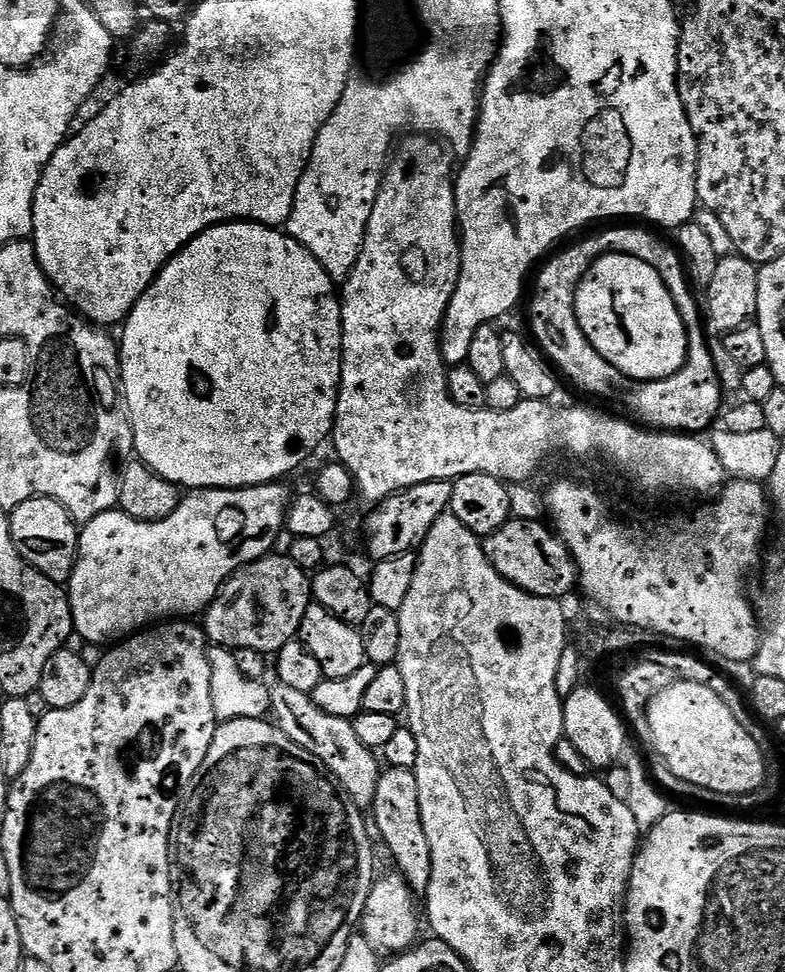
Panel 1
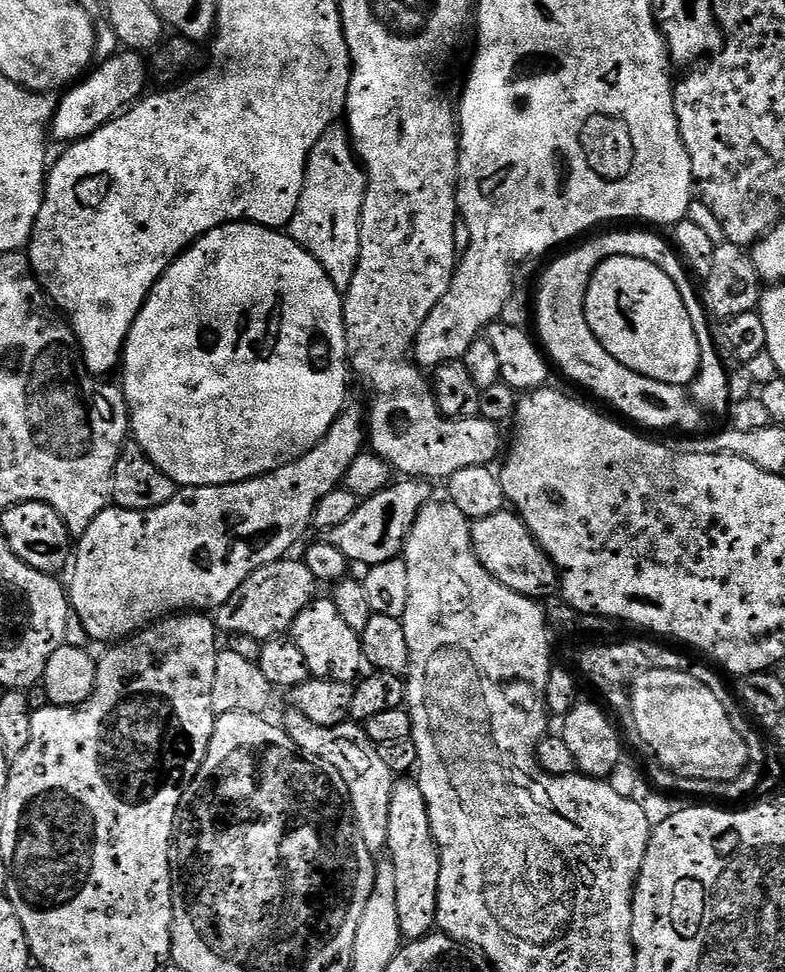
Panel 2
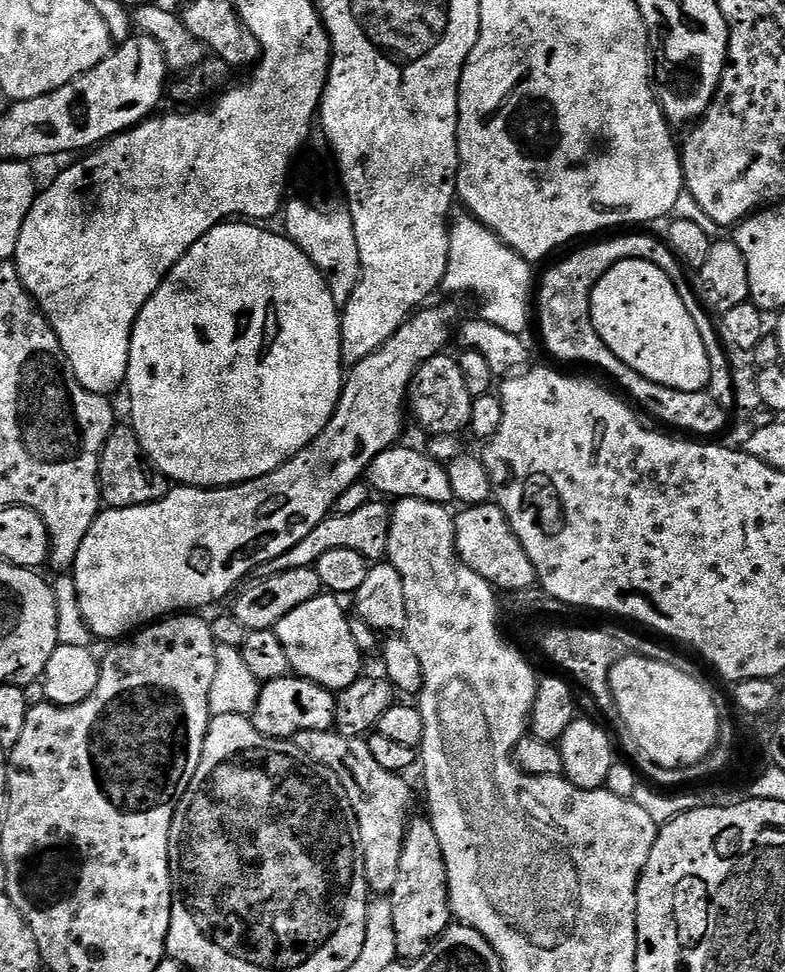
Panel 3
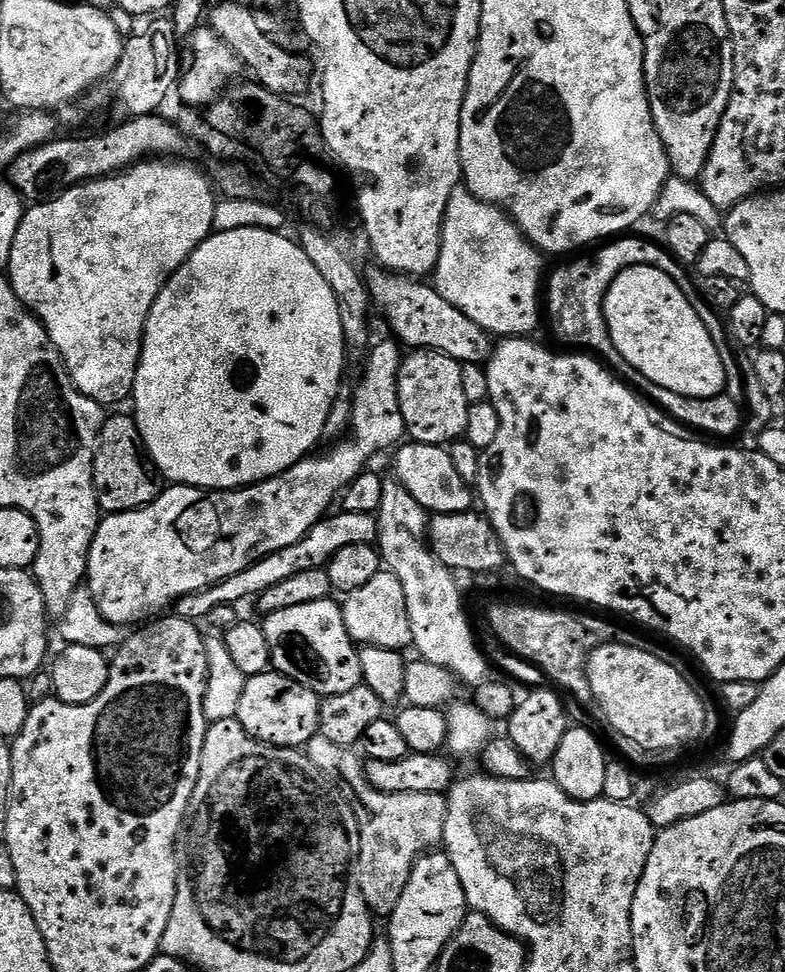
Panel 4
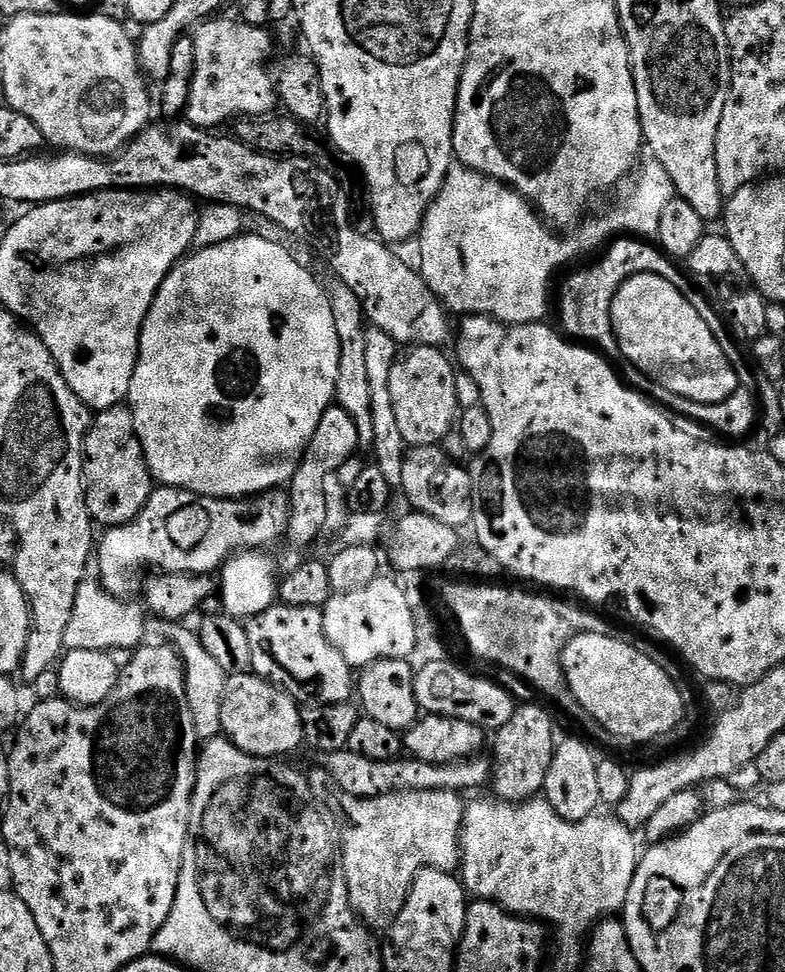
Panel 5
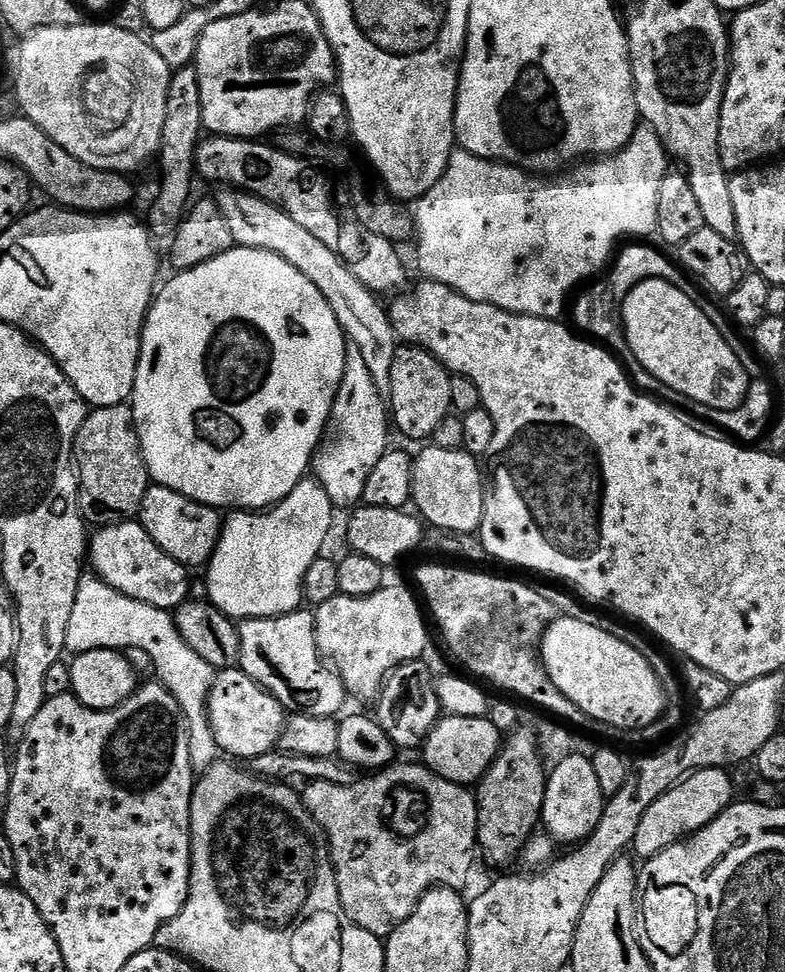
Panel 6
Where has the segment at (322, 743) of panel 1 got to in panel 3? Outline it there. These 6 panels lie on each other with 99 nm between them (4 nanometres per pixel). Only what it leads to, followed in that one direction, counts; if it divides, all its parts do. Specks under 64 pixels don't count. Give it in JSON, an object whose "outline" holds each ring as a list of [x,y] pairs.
{"outline":[[[335,731],[302,732],[298,743],[303,752],[315,756],[318,763],[338,774],[338,782],[342,782],[356,815],[356,833],[360,836],[360,855],[364,858],[368,887],[376,894],[391,893],[398,882],[404,835],[413,815],[411,786],[401,773],[382,770],[361,737],[341,736]]]}

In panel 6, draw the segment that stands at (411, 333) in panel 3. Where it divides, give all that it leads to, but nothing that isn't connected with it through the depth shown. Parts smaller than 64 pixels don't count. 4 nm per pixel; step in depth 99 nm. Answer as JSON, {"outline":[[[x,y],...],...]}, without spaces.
{"outline":[[[149,487],[146,498],[140,507],[139,523],[154,538],[154,542],[166,554],[174,557],[179,564],[189,566],[207,565],[219,542],[222,516],[219,511],[205,504],[194,502],[169,488]]]}

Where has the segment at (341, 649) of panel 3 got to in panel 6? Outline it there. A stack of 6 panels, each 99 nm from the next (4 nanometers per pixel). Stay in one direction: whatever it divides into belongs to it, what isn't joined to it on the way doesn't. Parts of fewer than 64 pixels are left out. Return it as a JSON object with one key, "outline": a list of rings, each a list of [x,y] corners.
{"outline":[[[297,610],[285,616],[258,617],[239,621],[239,667],[262,686],[289,713],[339,717],[345,711],[344,683],[322,659],[316,648],[316,617],[311,611]]]}

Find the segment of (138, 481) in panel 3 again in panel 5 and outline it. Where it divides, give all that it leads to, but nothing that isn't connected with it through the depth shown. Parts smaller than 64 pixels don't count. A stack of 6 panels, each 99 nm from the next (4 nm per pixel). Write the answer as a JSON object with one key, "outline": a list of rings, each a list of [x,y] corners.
{"outline":[[[117,406],[105,412],[96,412],[88,433],[84,436],[84,501],[88,513],[97,525],[104,524],[105,529],[128,524],[146,506],[154,491],[154,477],[148,469],[146,454],[134,426],[134,414],[131,407]]]}

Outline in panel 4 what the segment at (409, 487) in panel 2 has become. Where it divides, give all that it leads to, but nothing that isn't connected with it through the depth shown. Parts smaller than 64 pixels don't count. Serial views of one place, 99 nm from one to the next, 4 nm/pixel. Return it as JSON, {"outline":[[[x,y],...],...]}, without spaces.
{"outline":[[[336,511],[325,515],[324,519],[319,520],[308,533],[302,538],[298,538],[298,542],[294,542],[294,546],[282,546],[282,550],[274,550],[274,554],[254,562],[246,570],[242,570],[206,590],[181,597],[174,604],[175,615],[187,620],[204,622],[216,606],[239,605],[239,600],[244,600],[247,596],[258,598],[266,590],[270,590],[270,586],[278,586],[278,582],[292,577],[293,574],[302,574],[305,570],[327,568],[330,558],[334,558],[334,554],[338,554],[338,550],[343,550],[346,546],[376,544],[375,515]]]}

